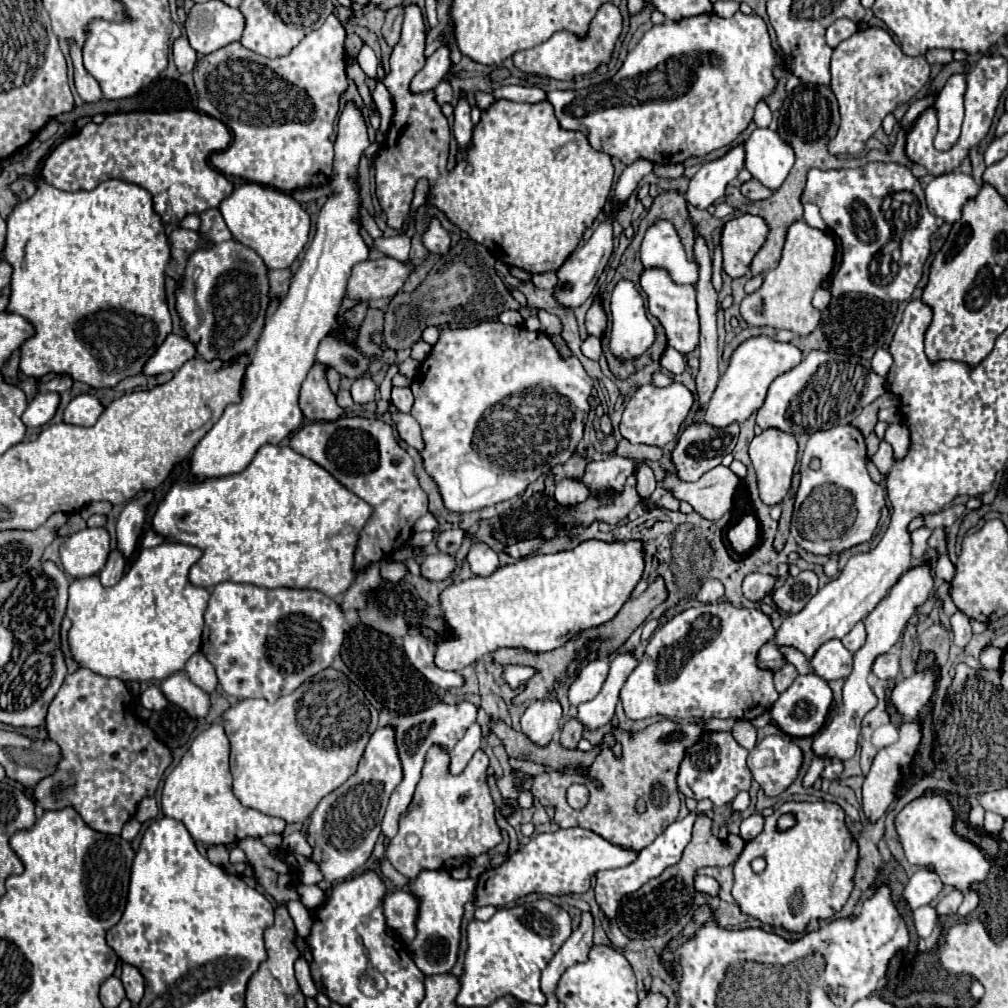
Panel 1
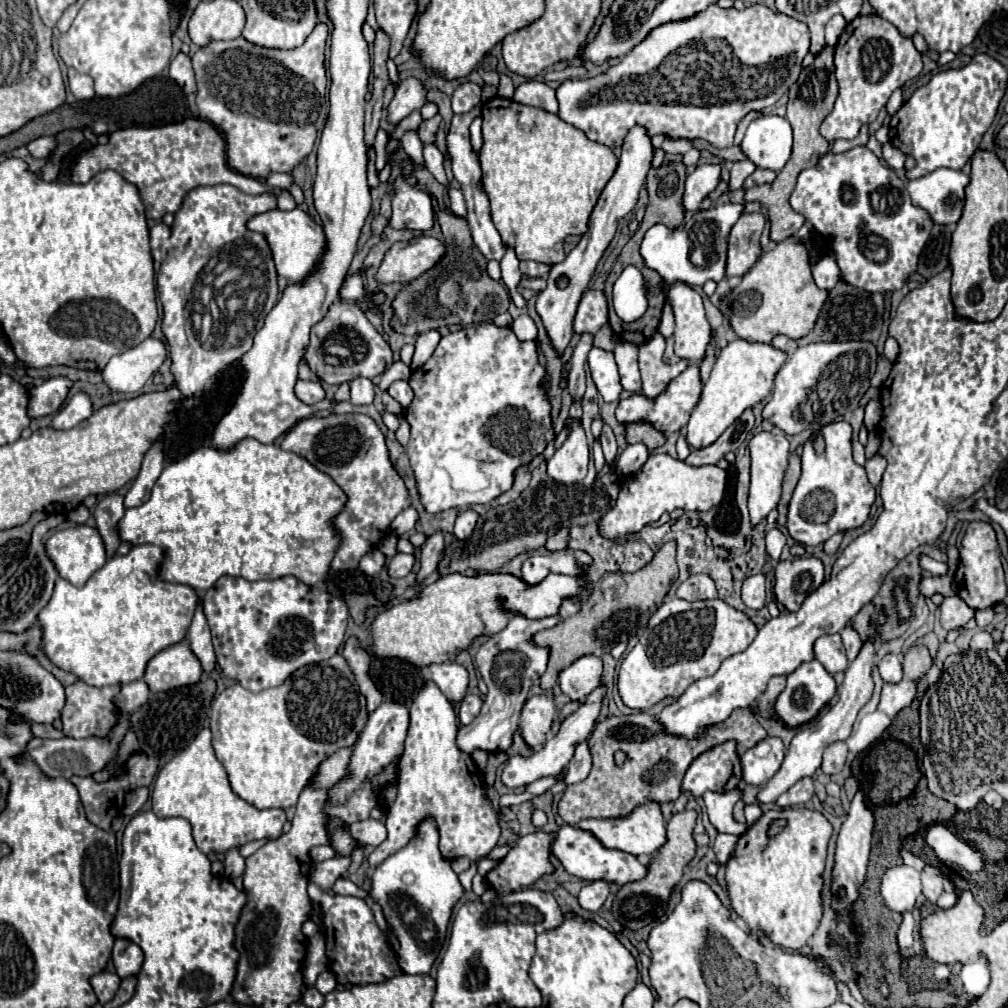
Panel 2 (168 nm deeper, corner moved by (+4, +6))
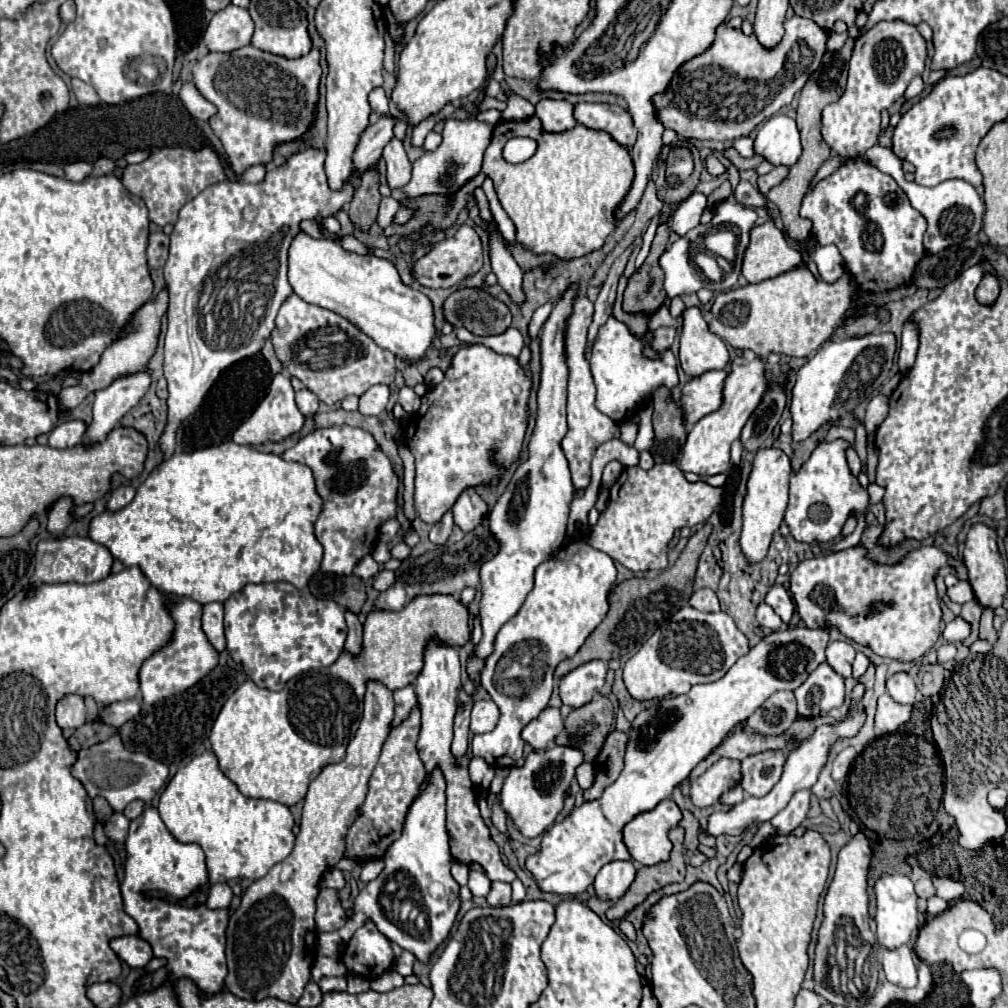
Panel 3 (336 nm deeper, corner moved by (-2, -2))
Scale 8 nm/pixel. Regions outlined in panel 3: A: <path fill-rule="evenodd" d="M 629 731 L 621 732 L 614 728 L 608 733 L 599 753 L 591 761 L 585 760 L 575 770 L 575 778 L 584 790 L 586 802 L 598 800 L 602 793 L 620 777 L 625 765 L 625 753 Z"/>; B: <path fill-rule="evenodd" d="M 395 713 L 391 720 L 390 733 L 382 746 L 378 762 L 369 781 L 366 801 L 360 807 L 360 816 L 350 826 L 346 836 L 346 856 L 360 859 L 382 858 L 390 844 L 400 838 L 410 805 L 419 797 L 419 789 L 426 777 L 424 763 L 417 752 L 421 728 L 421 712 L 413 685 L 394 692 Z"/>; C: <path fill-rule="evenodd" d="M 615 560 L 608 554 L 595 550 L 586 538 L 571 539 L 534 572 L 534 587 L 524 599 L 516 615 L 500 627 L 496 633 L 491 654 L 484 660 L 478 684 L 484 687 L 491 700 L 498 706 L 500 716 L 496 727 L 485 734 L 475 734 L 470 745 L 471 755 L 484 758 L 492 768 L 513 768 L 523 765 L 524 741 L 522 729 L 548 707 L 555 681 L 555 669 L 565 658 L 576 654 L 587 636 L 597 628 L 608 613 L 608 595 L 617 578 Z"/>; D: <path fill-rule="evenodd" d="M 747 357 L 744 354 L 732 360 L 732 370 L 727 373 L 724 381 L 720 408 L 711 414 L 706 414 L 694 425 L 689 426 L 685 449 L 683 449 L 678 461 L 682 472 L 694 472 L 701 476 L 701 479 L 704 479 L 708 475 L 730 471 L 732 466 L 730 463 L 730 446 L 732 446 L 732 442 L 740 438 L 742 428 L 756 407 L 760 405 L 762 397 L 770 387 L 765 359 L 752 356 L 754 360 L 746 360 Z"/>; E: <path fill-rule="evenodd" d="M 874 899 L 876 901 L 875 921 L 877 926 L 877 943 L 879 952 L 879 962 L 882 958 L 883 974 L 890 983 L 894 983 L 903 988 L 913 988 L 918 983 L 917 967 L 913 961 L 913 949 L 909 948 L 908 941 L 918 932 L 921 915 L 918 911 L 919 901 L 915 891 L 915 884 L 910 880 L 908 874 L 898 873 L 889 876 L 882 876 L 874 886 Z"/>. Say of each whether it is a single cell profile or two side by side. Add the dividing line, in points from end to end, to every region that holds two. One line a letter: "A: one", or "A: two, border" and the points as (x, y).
A: two, border (591, 760), (595, 767), (594, 778), (591, 784), (584, 790)
B: two, border (416, 707), (411, 710), (406, 719), (391, 728)
C: one
D: one
E: two, border (907, 944), (903, 943), (894, 948), (883, 948), (880, 950)

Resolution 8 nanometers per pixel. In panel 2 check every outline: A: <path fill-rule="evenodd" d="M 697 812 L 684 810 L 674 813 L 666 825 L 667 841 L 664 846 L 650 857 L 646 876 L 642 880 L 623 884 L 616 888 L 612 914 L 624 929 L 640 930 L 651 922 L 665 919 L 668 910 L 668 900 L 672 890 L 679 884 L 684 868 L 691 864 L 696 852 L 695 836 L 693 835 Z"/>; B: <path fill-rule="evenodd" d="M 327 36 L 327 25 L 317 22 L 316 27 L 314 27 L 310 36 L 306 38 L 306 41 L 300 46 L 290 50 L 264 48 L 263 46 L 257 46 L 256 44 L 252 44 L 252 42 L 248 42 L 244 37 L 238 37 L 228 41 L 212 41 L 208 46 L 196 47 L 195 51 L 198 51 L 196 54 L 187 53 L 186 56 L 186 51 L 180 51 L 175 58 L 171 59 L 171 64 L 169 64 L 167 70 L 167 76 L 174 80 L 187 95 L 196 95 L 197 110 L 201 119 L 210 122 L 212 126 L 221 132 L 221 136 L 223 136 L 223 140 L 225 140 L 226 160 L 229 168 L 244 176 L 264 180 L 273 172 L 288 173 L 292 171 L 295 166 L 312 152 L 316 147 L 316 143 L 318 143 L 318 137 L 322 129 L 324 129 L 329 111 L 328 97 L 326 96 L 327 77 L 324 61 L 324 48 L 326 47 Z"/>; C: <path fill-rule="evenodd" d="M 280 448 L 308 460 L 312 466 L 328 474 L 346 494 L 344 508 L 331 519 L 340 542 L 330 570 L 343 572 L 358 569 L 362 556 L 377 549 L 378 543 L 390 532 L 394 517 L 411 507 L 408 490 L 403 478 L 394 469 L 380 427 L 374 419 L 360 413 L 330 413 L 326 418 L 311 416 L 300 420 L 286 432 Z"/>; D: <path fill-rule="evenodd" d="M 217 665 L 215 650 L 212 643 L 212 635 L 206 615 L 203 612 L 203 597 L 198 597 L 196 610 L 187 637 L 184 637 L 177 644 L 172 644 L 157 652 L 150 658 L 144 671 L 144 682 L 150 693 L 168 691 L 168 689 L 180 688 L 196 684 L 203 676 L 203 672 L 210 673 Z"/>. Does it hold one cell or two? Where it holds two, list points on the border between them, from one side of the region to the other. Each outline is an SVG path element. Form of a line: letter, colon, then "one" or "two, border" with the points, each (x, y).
A: one
B: two, border (190, 54), (193, 74), (196, 94)
C: one
D: two, border (187, 637), (191, 650), (204, 671)

